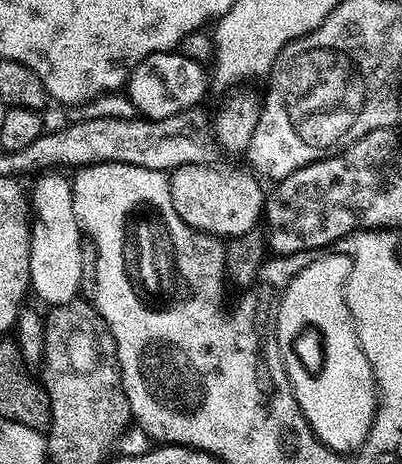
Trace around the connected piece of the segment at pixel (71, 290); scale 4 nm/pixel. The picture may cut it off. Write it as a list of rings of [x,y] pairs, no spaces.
[[[43,173],[38,176],[39,179],[35,183],[35,188],[29,191],[29,207],[33,212],[33,222],[31,224],[31,286],[30,290],[35,291],[41,298],[51,307],[61,306],[71,299],[76,298],[80,294],[79,286],[83,283],[83,243],[85,244],[85,235],[79,225],[79,218],[73,209],[73,193],[71,192],[71,183],[68,180],[58,179],[57,176],[51,175],[55,173]]]

